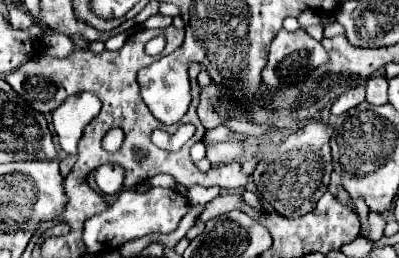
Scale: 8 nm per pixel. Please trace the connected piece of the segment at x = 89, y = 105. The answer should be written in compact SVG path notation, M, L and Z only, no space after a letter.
M91 92L69 96L55 112L53 126L59 136L59 144L67 154L77 154L77 142L85 126L99 114L101 100Z

